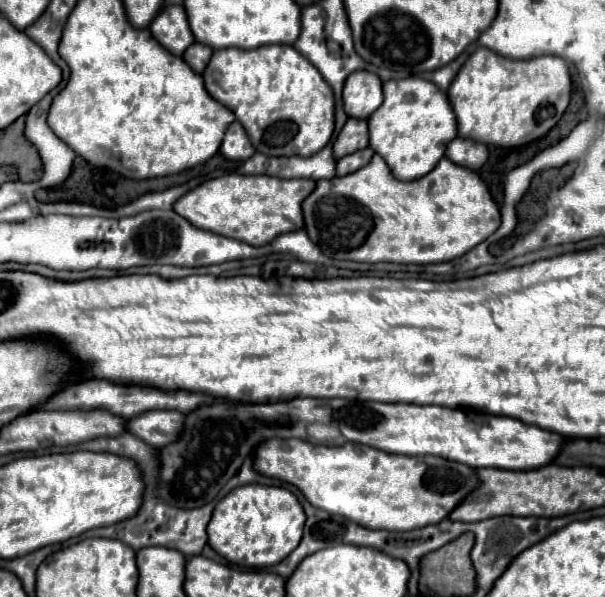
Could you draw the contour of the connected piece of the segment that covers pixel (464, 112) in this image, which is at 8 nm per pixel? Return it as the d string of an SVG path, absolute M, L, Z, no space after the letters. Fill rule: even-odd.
M480 47L460 67L448 89L448 99L458 121L458 137L498 147L520 147L524 143L544 137L560 121L562 113L570 103L570 91L572 83L564 59L554 59L554 55L550 55L550 59L514 61Z

